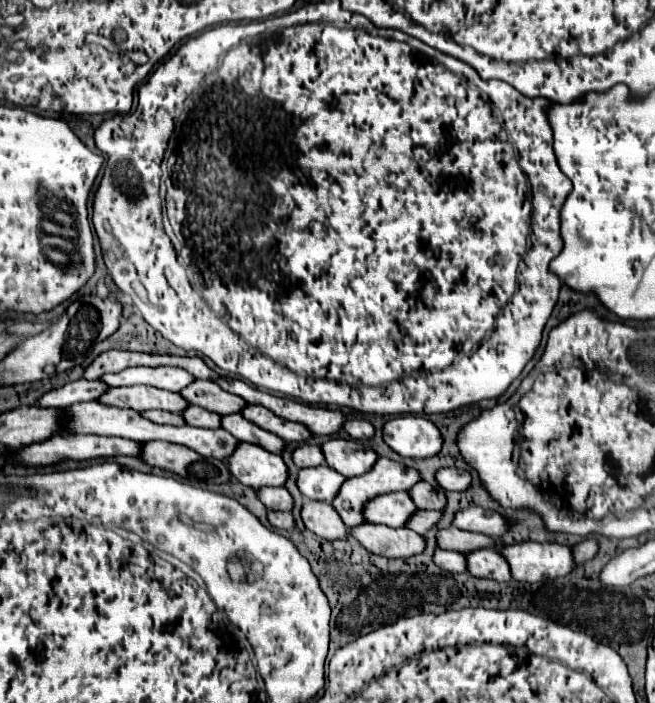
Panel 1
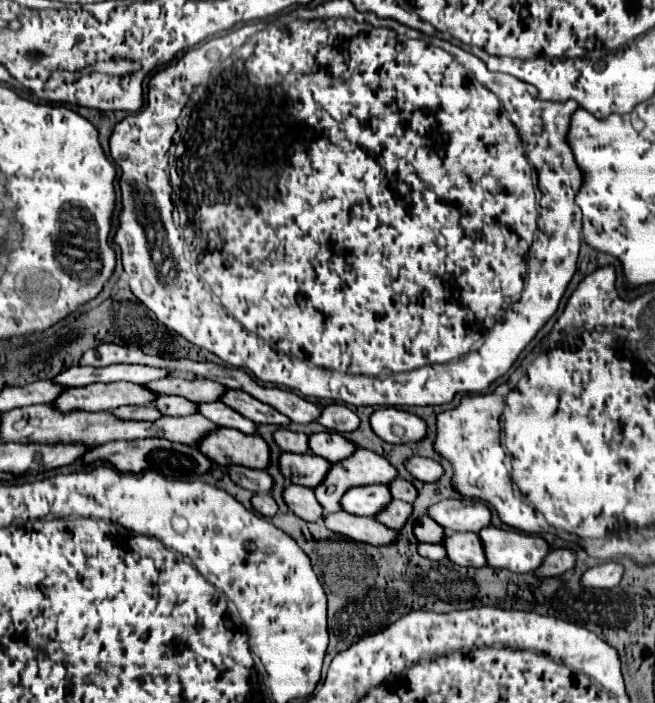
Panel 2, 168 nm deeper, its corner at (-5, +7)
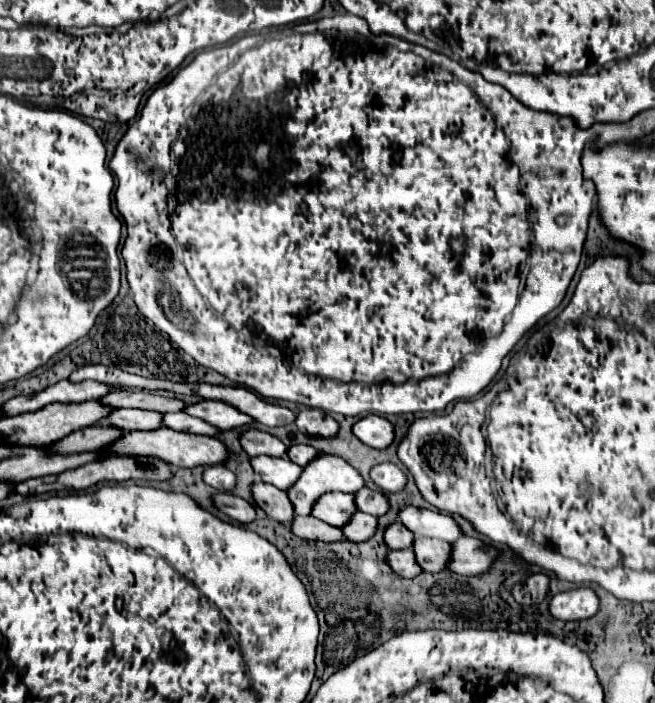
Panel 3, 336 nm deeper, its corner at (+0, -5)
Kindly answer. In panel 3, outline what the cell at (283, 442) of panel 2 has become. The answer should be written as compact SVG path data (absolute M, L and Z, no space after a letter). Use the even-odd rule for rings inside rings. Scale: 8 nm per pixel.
M257 428L245 430L243 436L239 436L239 442L249 456L261 456L261 454L285 456L287 454L287 446L279 438L275 438L267 432L261 432Z

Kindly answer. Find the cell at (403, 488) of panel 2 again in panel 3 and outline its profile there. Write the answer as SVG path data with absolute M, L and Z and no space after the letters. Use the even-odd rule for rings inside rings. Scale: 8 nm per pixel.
M361 488L359 492L355 492L355 508L359 512L367 512L373 516L381 516L389 510L389 502L383 496L381 490L369 490L369 488Z

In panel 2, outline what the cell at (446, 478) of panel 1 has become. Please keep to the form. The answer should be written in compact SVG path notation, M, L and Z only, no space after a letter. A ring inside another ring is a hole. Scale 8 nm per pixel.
M414 456L412 460L406 462L406 468L410 470L410 474L422 482L436 482L442 478L444 470L436 460L430 458L422 458L422 456Z

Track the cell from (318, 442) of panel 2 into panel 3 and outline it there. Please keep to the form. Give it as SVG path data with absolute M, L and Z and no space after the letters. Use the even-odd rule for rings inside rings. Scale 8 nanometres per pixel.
M299 444L299 446L289 446L289 448L287 448L287 458L289 458L291 462L299 464L299 466L307 464L307 460L311 460L311 456L317 456L317 454L319 454L319 452L317 452L315 448L303 446L303 444Z

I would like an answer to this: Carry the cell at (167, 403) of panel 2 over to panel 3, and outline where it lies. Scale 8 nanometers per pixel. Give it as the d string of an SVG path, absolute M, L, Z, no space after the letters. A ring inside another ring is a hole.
M119 408L109 412L103 422L119 428L123 432L133 432L133 430L155 430L159 428L159 420L163 414L159 412L145 412L137 408Z

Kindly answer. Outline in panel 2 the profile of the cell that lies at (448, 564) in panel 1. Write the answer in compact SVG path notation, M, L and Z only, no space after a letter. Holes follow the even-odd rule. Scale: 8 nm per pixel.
M418 544L418 552L420 552L420 556L430 558L430 560L444 560L446 558L444 544Z

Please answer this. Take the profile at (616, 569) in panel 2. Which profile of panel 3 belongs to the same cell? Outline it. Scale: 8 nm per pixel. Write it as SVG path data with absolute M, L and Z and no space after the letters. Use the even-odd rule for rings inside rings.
M577 588L569 592L559 592L549 602L549 612L553 618L571 622L571 620L587 620L595 616L599 608L599 598L591 588Z

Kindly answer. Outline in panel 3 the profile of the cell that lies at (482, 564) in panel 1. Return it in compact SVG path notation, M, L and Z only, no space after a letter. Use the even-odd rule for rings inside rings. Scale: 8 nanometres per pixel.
M415 538L413 552L423 572L441 572L445 570L443 564L447 564L447 552L451 552L451 546L439 538Z

